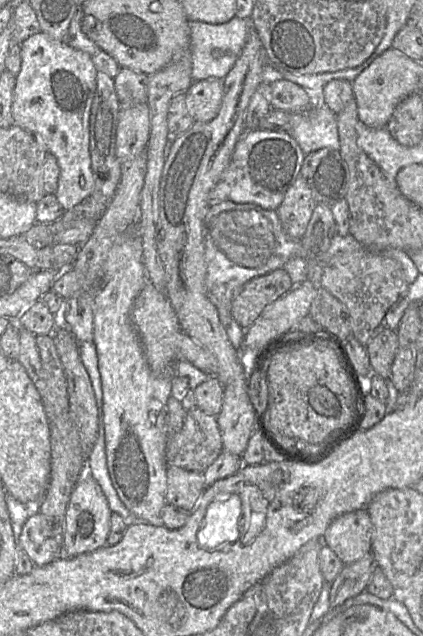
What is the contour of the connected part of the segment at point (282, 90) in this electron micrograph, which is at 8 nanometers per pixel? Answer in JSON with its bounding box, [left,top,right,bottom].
[270,79,313,113]

